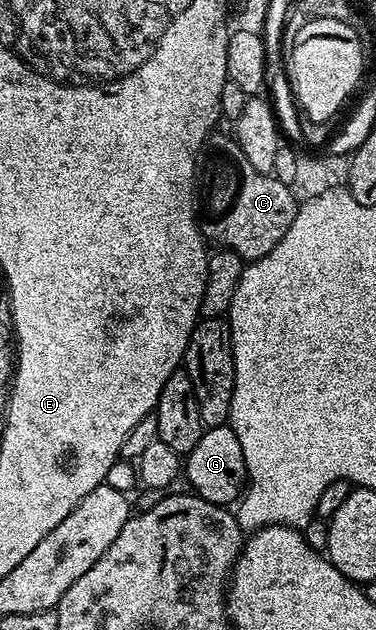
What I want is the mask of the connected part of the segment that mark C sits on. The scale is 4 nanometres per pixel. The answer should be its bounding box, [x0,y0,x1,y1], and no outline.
[224,161,299,263]

